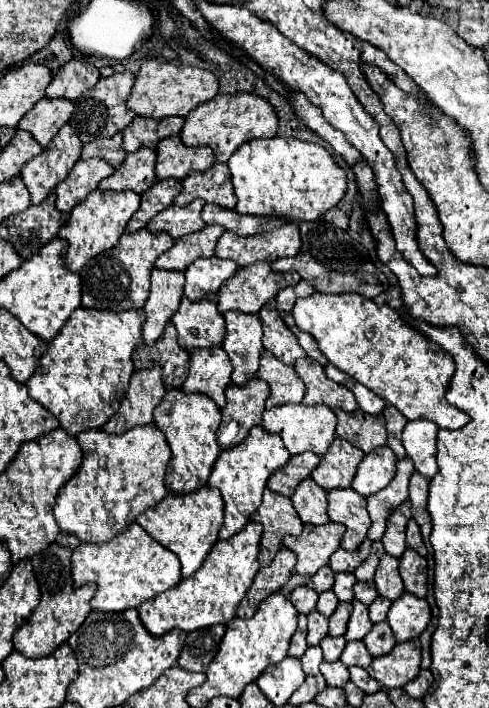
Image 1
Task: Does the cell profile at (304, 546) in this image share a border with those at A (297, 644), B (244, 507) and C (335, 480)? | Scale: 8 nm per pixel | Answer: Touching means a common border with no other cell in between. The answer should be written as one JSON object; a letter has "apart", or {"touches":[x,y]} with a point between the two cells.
{"A":"apart","B":"apart","C":"apart"}

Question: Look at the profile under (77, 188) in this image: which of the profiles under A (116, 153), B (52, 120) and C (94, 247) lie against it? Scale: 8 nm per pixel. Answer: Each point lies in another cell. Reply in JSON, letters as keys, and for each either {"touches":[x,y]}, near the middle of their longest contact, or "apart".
{"A":{"touches":[99,158]},"B":"apart","C":{"touches":[81,200]}}

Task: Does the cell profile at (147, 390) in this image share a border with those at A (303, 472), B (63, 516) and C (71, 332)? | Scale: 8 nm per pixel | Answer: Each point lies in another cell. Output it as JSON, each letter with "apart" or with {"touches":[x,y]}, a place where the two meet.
{"A":"apart","B":{"touches":[126,431]},"C":{"touches":[119,402]}}

